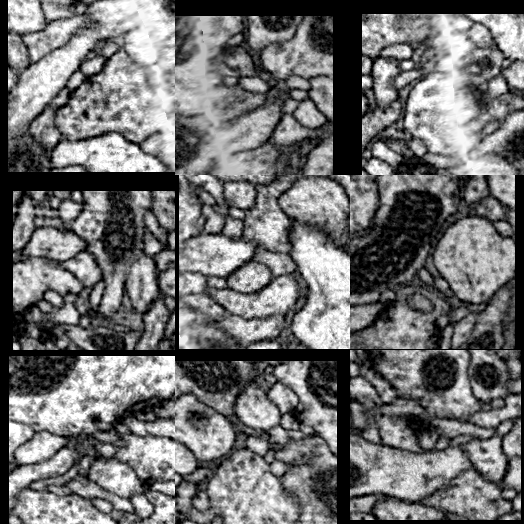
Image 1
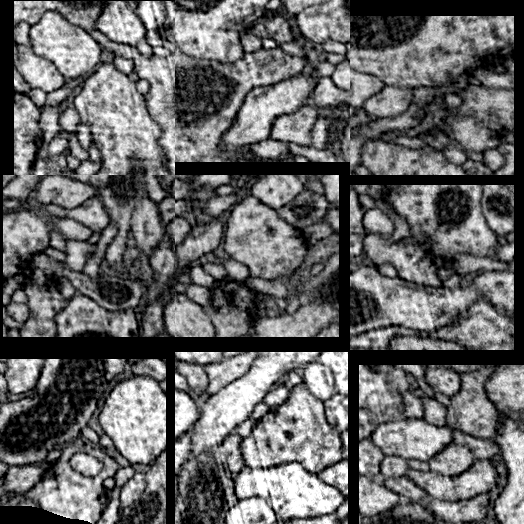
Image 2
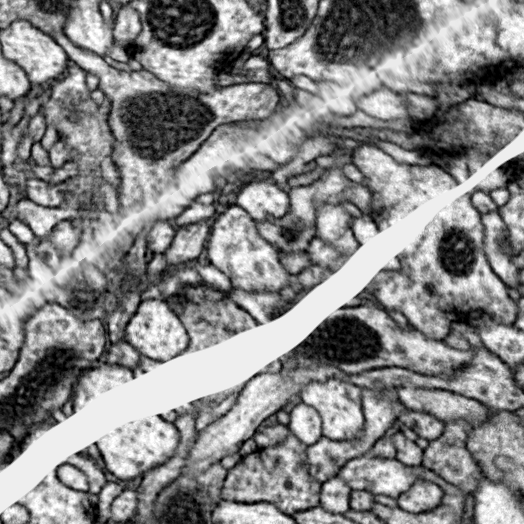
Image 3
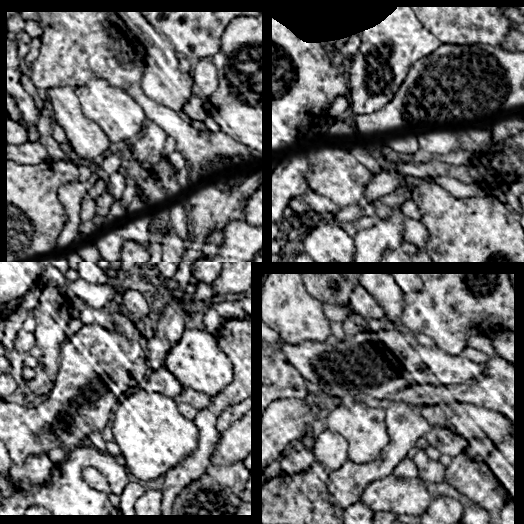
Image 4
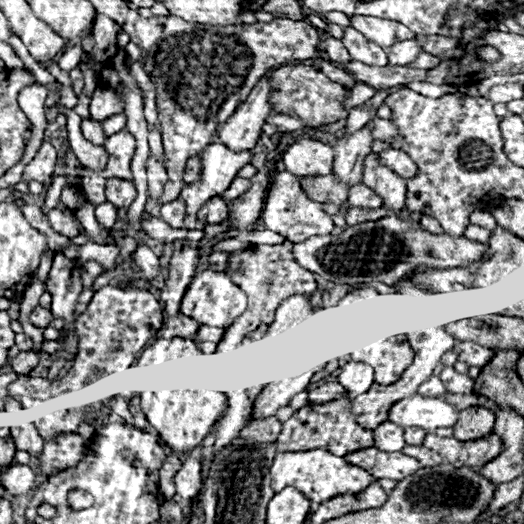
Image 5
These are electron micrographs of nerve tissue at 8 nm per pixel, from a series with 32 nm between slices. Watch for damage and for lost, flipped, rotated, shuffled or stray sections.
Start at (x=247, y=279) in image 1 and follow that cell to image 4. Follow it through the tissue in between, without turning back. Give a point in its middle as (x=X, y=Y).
(x=443, y=512)

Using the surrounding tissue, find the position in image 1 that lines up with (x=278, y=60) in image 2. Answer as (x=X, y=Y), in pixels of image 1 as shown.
(x=239, y=95)

